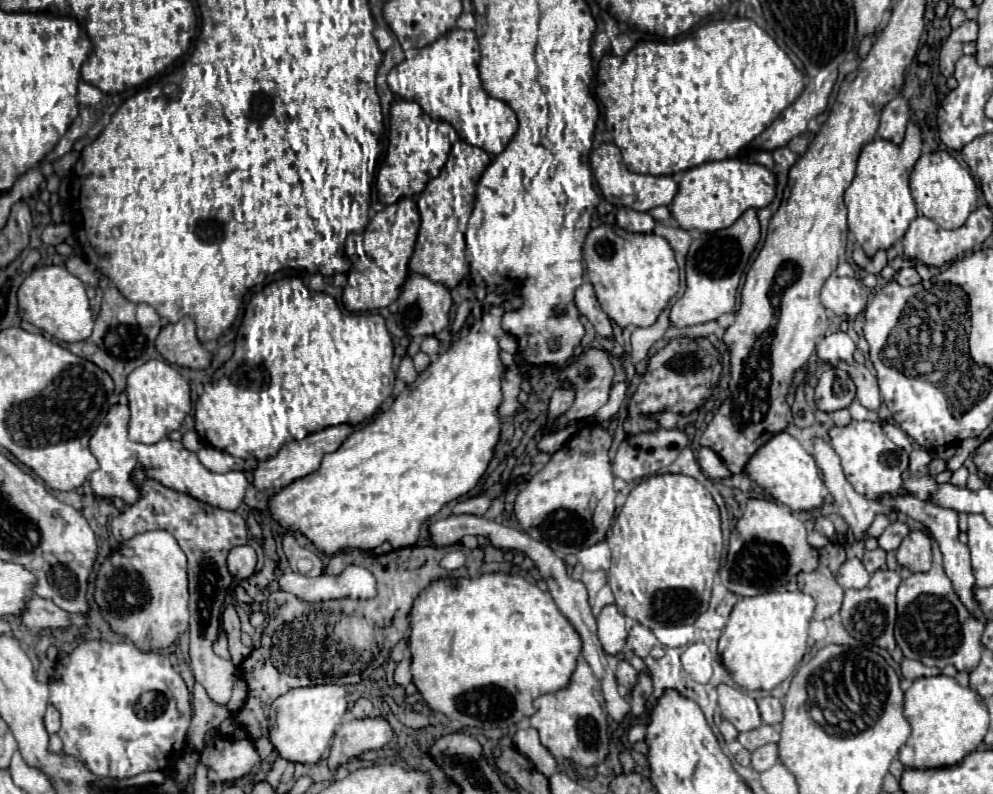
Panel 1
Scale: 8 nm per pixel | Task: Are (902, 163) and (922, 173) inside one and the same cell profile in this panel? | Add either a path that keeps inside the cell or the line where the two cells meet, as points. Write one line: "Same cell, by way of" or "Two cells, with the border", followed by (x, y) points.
Two cells, with the border (918, 215), (909, 182), (911, 172), (924, 151)

